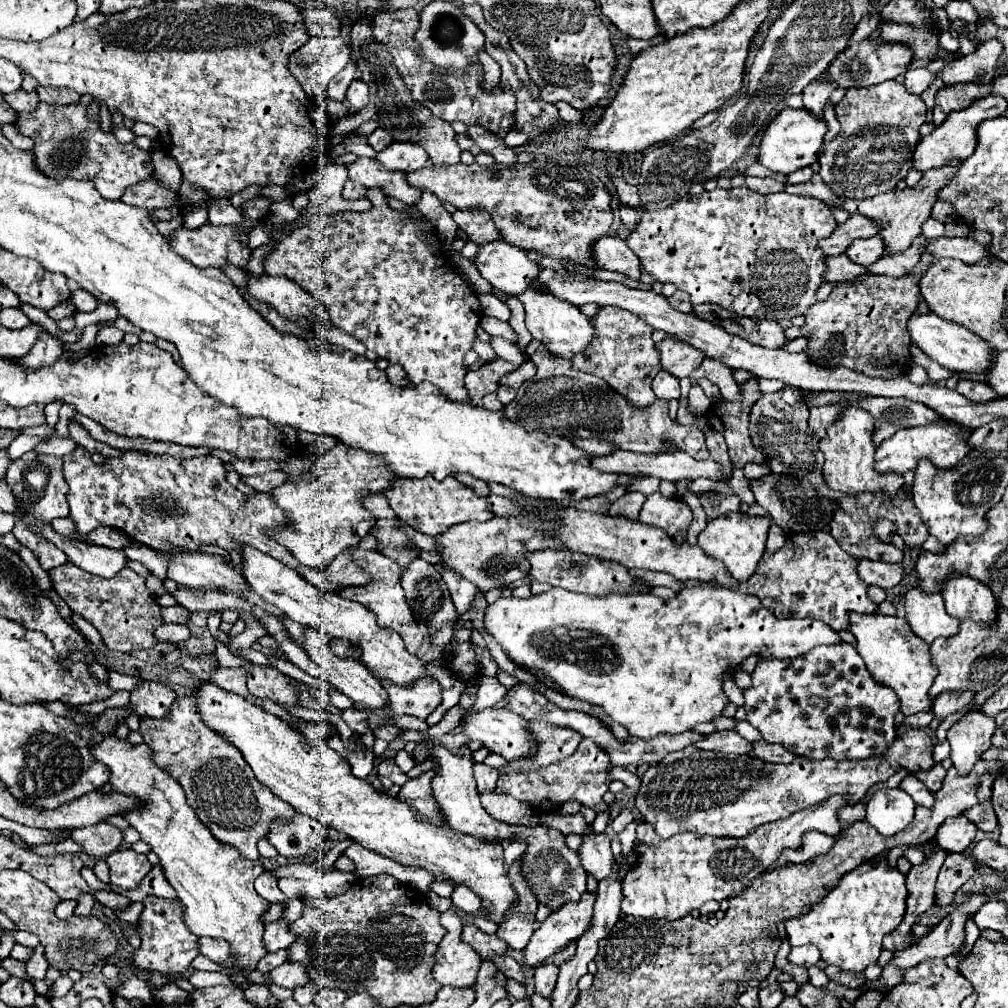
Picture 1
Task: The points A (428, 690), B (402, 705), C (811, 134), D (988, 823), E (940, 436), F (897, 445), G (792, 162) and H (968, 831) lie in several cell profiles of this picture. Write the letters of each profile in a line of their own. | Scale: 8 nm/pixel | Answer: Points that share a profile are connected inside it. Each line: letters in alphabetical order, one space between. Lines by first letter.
A B
C G
D
E F
H

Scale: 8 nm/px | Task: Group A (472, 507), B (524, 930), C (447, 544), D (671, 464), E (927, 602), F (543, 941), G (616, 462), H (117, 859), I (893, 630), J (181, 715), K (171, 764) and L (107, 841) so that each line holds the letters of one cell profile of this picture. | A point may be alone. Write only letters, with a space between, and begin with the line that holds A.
A
B
C
D G
E
F
H
I
J K
L

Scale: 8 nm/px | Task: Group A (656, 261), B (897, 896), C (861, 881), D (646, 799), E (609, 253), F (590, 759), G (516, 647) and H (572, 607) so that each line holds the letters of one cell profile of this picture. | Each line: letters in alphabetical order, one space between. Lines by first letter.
A
B C
D
E
F
G H

